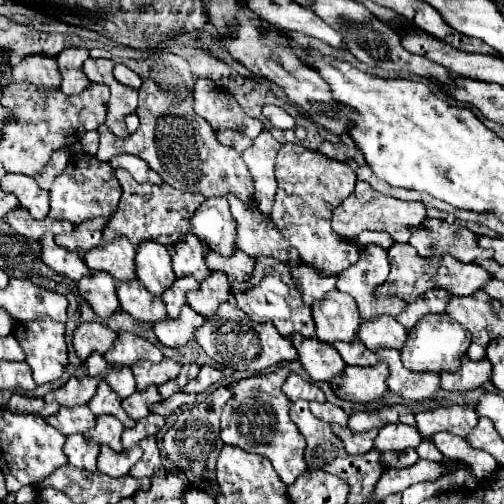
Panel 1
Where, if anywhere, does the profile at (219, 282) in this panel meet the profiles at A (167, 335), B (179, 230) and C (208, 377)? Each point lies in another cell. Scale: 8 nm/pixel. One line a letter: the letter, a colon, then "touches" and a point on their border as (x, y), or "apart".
A: touches (195, 311)
B: apart
C: apart

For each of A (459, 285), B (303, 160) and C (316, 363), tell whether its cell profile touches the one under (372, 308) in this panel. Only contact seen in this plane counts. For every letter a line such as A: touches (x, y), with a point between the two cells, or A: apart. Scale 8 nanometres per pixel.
A: touches (386, 297)
B: touches (352, 263)
C: apart

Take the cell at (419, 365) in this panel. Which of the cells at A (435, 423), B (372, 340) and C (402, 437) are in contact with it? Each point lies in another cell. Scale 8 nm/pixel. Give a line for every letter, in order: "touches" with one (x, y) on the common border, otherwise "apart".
A: apart
B: touches (405, 342)
C: apart

